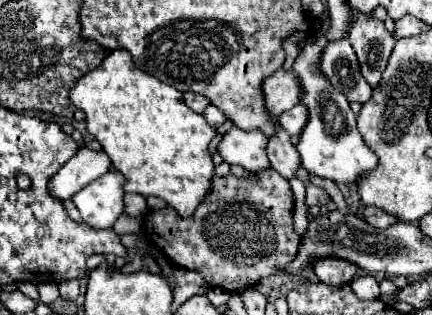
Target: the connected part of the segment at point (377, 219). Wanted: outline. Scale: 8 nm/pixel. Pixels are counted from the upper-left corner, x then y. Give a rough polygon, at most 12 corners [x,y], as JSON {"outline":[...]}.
{"outline":[[364,207],[364,221],[376,229],[390,227],[396,217],[378,207]]}

